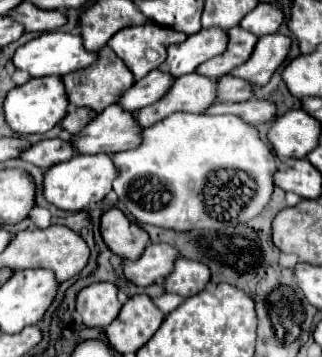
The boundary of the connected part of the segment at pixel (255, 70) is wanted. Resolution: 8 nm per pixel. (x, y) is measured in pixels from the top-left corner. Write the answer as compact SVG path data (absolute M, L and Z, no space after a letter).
M281 34L261 36L257 40L257 46L251 58L243 62L243 66L237 66L235 70L231 70L231 74L255 86L265 86L271 74L277 70L277 66L285 60L289 46L291 46L291 40L287 36L281 36Z

